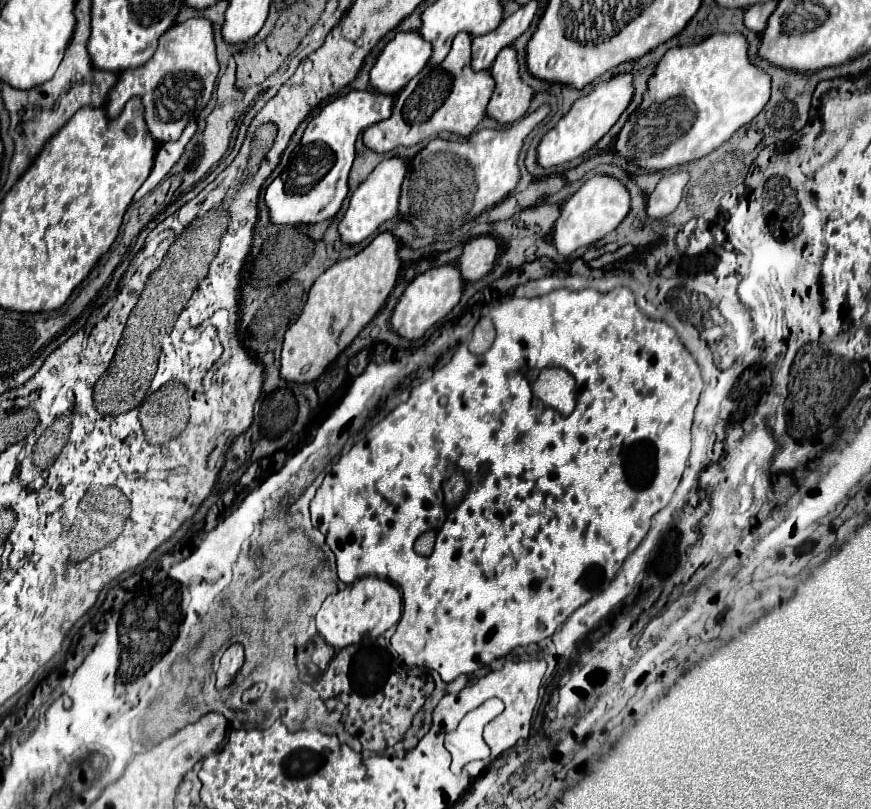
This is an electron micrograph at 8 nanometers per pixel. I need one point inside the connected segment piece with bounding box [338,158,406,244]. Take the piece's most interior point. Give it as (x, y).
(375, 201)

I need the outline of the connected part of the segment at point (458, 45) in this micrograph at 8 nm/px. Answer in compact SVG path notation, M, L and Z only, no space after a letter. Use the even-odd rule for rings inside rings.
M460 34L454 38L452 48L442 64L426 64L398 94L392 116L372 124L364 132L364 144L374 152L390 152L398 146L414 146L440 132L454 132L460 136L472 134L478 122L486 116L486 106L492 96L494 80L488 70L474 72L470 68L470 42L472 36Z

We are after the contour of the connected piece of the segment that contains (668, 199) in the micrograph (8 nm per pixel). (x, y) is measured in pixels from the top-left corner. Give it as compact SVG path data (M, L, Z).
M674 172L664 176L656 190L648 196L646 202L646 214L650 218L666 218L668 214L672 214L678 206L678 202L682 200L682 190L688 182L688 174L686 172Z

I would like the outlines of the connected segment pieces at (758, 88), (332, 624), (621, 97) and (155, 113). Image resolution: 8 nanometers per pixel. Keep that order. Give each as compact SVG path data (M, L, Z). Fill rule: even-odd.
M742 34L710 38L668 50L644 92L642 104L624 122L614 150L646 170L666 170L704 158L724 144L740 126L756 118L770 98L770 76L750 64Z
M364 576L354 584L348 584L344 590L330 594L318 616L316 626L320 636L334 648L346 648L360 642L362 638L378 638L388 628L396 626L402 616L402 594L396 584L378 576Z
M618 74L618 76L610 78L608 82L596 84L590 94L578 98L572 104L570 112L566 112L558 120L558 124L542 136L542 140L536 148L538 164L544 168L550 168L550 166L570 162L570 160L582 156L584 152L588 152L614 126L614 122L618 122L620 114L628 108L630 100L632 100L632 76Z
M190 18L182 24L174 24L160 36L154 56L140 68L128 68L120 74L116 86L108 94L104 106L108 118L116 118L124 104L138 96L144 104L144 120L158 144L178 140L190 120L196 120L200 110L208 104L220 64L216 58L212 22L206 18Z

